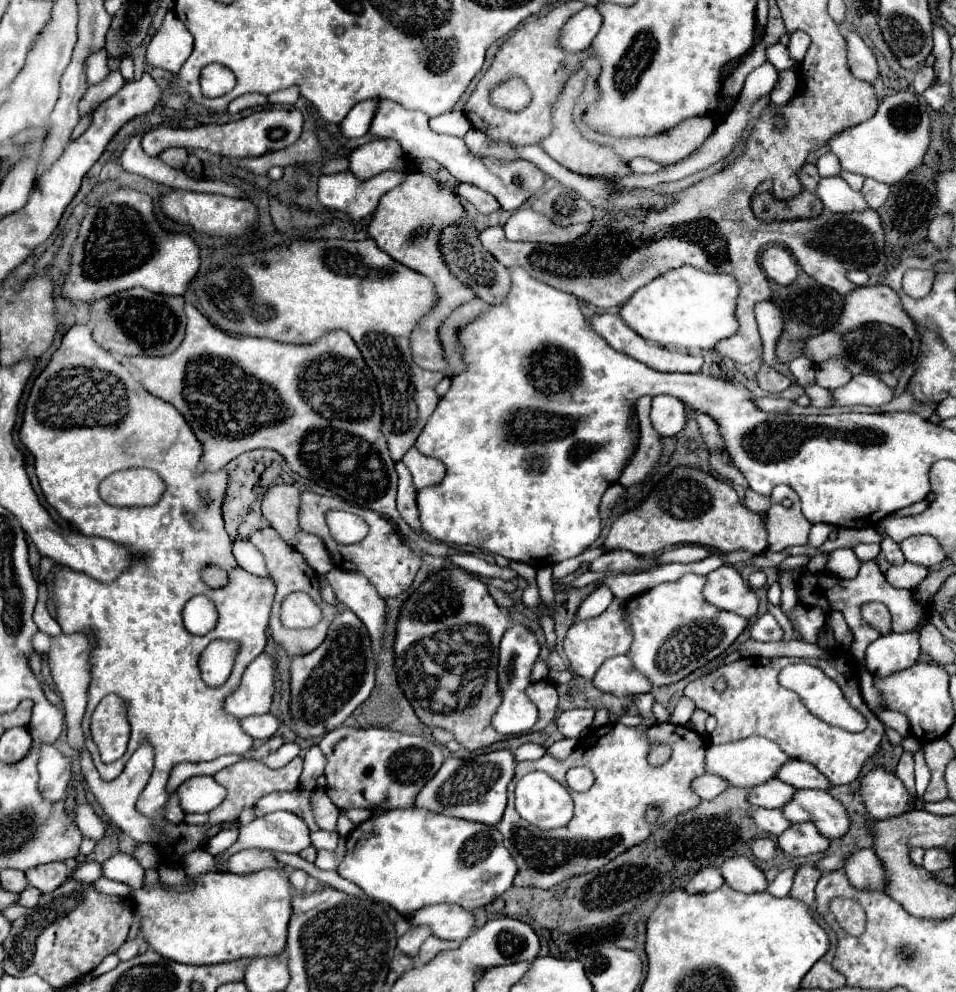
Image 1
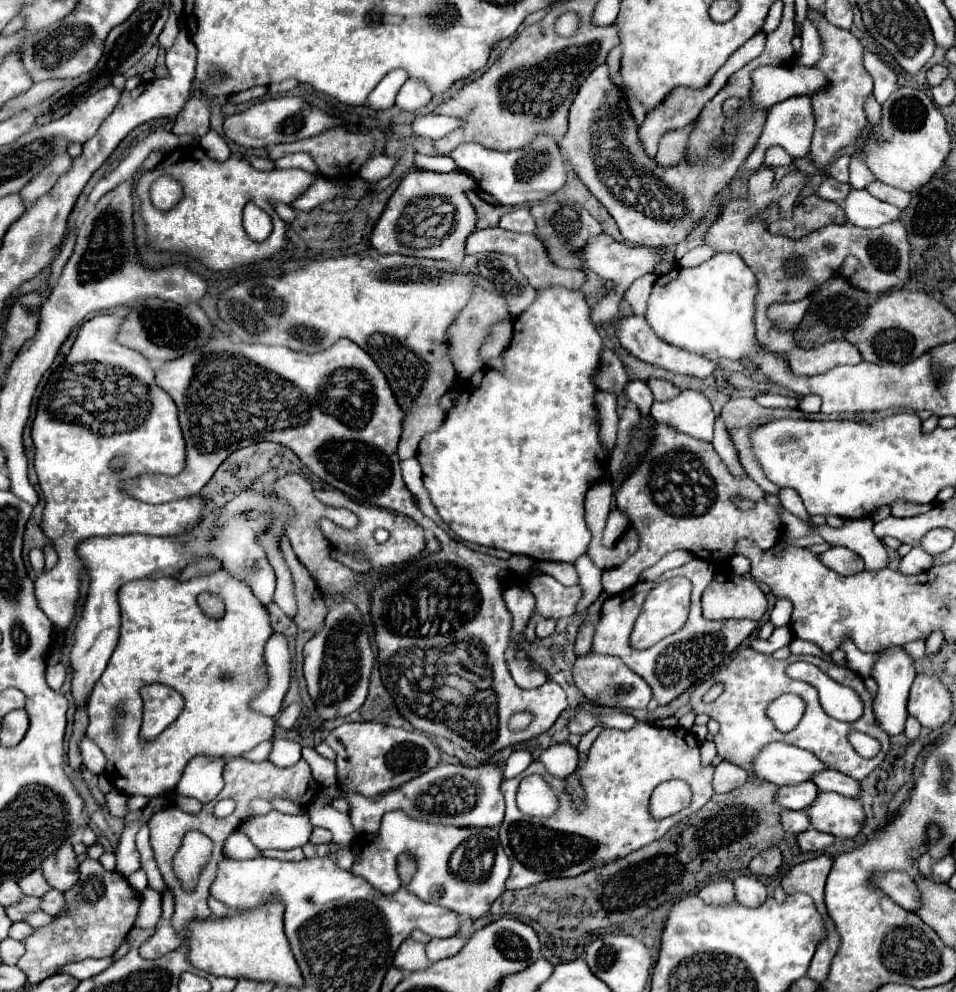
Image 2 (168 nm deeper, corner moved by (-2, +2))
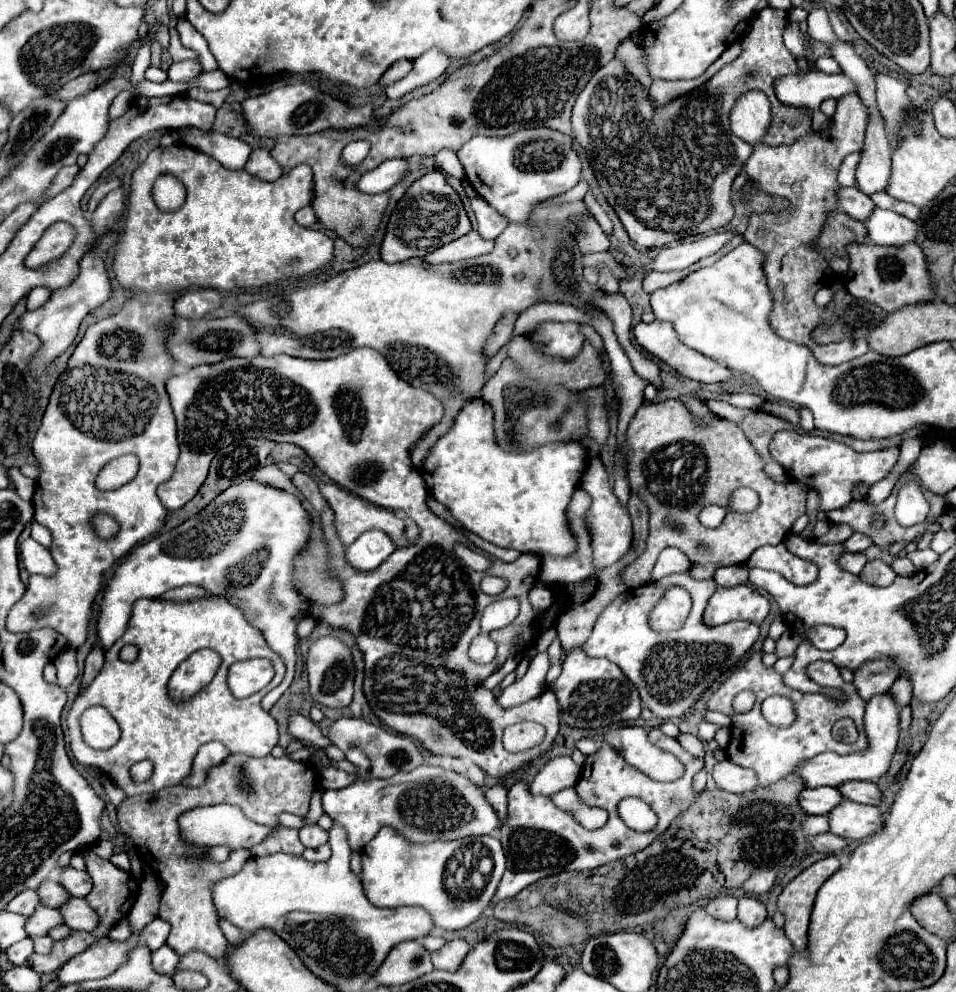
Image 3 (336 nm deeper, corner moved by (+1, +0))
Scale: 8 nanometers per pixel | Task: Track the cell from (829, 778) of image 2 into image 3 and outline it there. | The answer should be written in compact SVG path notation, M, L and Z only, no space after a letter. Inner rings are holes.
M850 780L846 784L840 784L838 790L848 800L854 800L854 802L860 802L860 804L874 804L874 806L880 804L880 790L876 788L874 782Z

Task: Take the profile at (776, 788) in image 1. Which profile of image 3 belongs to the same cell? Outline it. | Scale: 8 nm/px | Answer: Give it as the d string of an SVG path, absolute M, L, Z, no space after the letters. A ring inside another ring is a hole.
M812 788L812 790L802 790L798 794L800 806L802 810L806 810L806 814L828 814L836 804L840 804L844 798L836 788Z

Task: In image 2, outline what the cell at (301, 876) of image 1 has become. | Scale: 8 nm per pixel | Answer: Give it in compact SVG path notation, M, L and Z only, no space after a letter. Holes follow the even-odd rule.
M293 848L293 850L263 850L263 856L267 858L277 858L277 860L303 860L303 850Z

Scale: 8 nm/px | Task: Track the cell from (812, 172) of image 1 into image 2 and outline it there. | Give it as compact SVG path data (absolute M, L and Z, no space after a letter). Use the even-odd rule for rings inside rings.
M827 178L819 188L817 188L817 196L821 196L823 200L831 200L831 202L843 202L845 194L849 194L851 186L849 184L841 184L835 178Z

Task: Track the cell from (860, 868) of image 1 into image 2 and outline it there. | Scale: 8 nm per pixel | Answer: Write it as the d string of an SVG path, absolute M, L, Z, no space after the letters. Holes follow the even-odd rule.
M887 872L887 874L877 876L875 882L889 898L893 898L905 910L915 912L921 906L919 888L917 888L915 878L911 878L911 874L907 874L907 872Z

